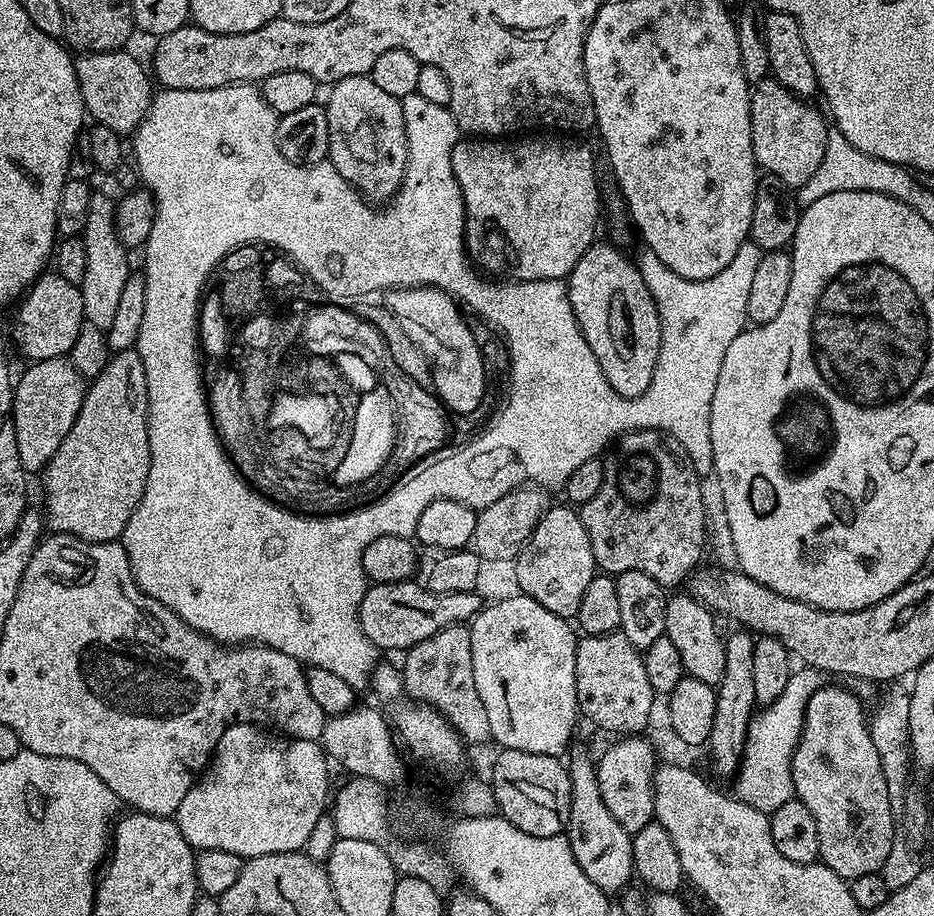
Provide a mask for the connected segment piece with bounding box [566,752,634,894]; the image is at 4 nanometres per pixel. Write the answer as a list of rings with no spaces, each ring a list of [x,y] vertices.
[[[580,752],[577,756],[569,755],[566,760],[568,777],[570,778],[570,818],[566,835],[570,842],[570,850],[574,850],[574,858],[578,858],[578,866],[586,873],[586,878],[594,882],[602,891],[619,894],[627,888],[633,879],[632,871],[632,838],[622,826],[618,826],[606,810],[602,802],[602,794],[598,791],[598,774],[593,757]]]

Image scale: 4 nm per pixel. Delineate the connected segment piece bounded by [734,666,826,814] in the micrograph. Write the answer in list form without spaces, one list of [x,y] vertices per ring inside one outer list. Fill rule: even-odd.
[[[807,666],[797,667],[790,682],[786,682],[786,690],[778,694],[773,704],[763,705],[753,715],[748,724],[744,754],[740,757],[740,771],[734,777],[737,800],[770,814],[778,810],[782,802],[793,799],[792,755],[800,741],[800,731],[804,728],[806,706],[812,695],[825,684],[825,673]]]

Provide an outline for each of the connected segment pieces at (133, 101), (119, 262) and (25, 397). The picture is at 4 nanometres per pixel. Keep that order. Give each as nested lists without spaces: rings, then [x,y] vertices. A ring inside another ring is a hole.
[[[128,50],[86,52],[77,55],[75,61],[78,90],[82,94],[85,113],[91,119],[93,116],[96,124],[114,130],[122,138],[135,133],[152,105],[154,80],[149,69],[145,65],[143,68]]]
[[[93,191],[82,233],[86,246],[86,278],[82,278],[78,285],[82,294],[82,310],[87,323],[105,330],[110,326],[110,322],[114,322],[122,290],[126,287],[130,275],[130,252],[116,233],[116,206],[117,201],[111,200],[106,193]]]
[[[62,356],[38,360],[29,363],[27,367],[14,384],[10,422],[14,426],[14,434],[18,434],[18,454],[22,457],[22,466],[29,474],[40,474],[50,458],[54,458],[58,446],[62,446],[66,434],[70,434],[70,426],[74,426],[82,410],[86,381],[78,374],[78,370],[74,370],[72,361]]]

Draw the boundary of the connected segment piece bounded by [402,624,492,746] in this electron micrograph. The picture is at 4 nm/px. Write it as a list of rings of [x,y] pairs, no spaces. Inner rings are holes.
[[[455,624],[454,626],[446,626],[442,630],[438,630],[438,634],[434,634],[430,638],[426,638],[426,642],[418,642],[413,648],[407,649],[403,653],[404,668],[402,664],[402,675],[404,677],[404,691],[408,693],[408,697],[412,700],[419,700],[421,704],[429,704],[431,708],[443,714],[447,720],[452,723],[452,729],[456,731],[457,736],[464,741],[465,745],[489,743],[492,740],[492,731],[490,730],[490,717],[486,715],[486,706],[482,706],[482,698],[478,694],[478,686],[474,686],[474,662],[470,654],[470,627],[468,624]]]

